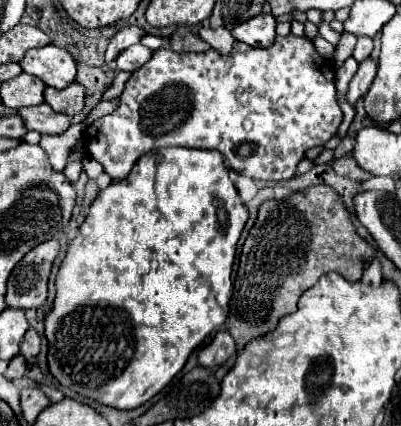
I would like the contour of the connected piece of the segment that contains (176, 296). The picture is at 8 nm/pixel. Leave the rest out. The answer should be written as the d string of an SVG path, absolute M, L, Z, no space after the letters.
M160 148L144 154L136 160L128 178L112 182L100 190L90 206L90 212L80 226L80 234L70 242L68 252L60 264L56 276L56 298L52 312L46 316L46 338L48 338L48 366L52 376L66 388L78 392L82 398L96 400L100 404L132 410L156 396L186 364L192 350L216 328L220 328L228 316L228 302L232 296L232 264L236 258L236 244L248 220L248 208L238 196L234 182L228 176L224 156L218 150L192 150L192 148Z

